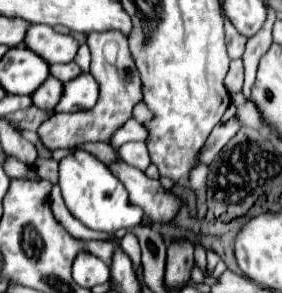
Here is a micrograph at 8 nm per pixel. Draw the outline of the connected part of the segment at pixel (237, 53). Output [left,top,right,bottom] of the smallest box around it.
[225,20,247,60]

